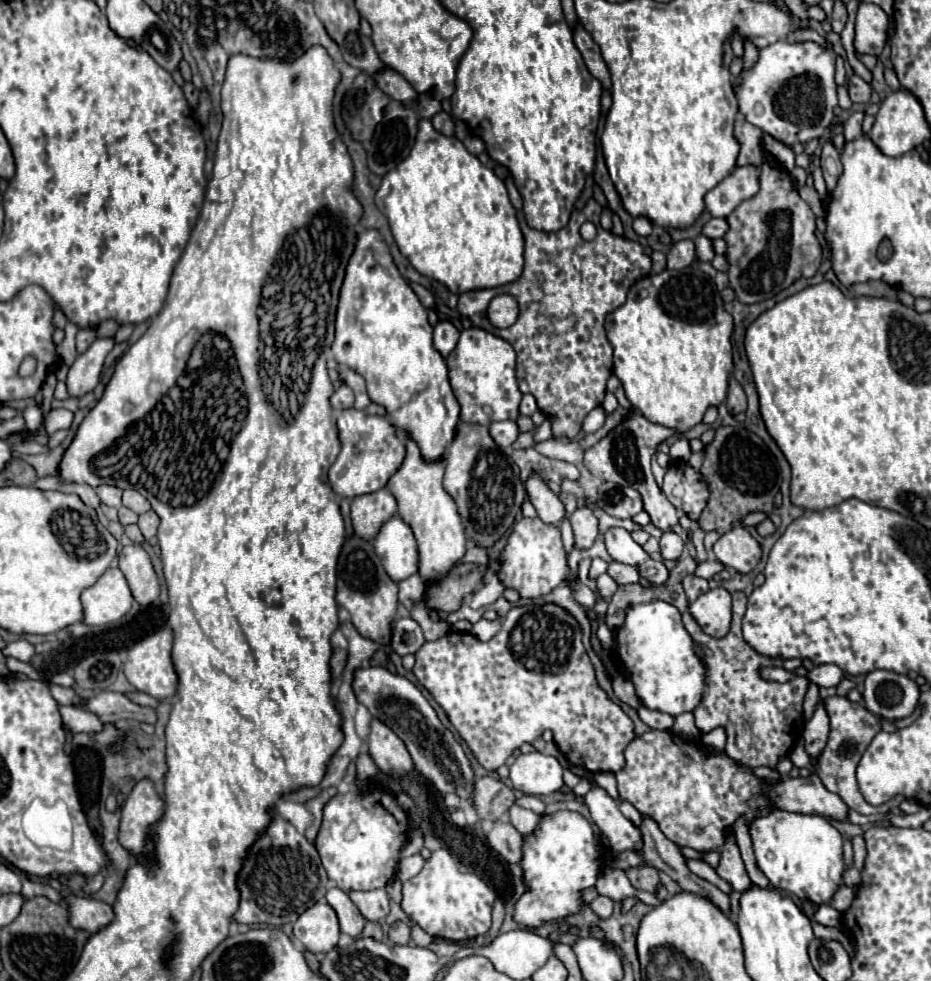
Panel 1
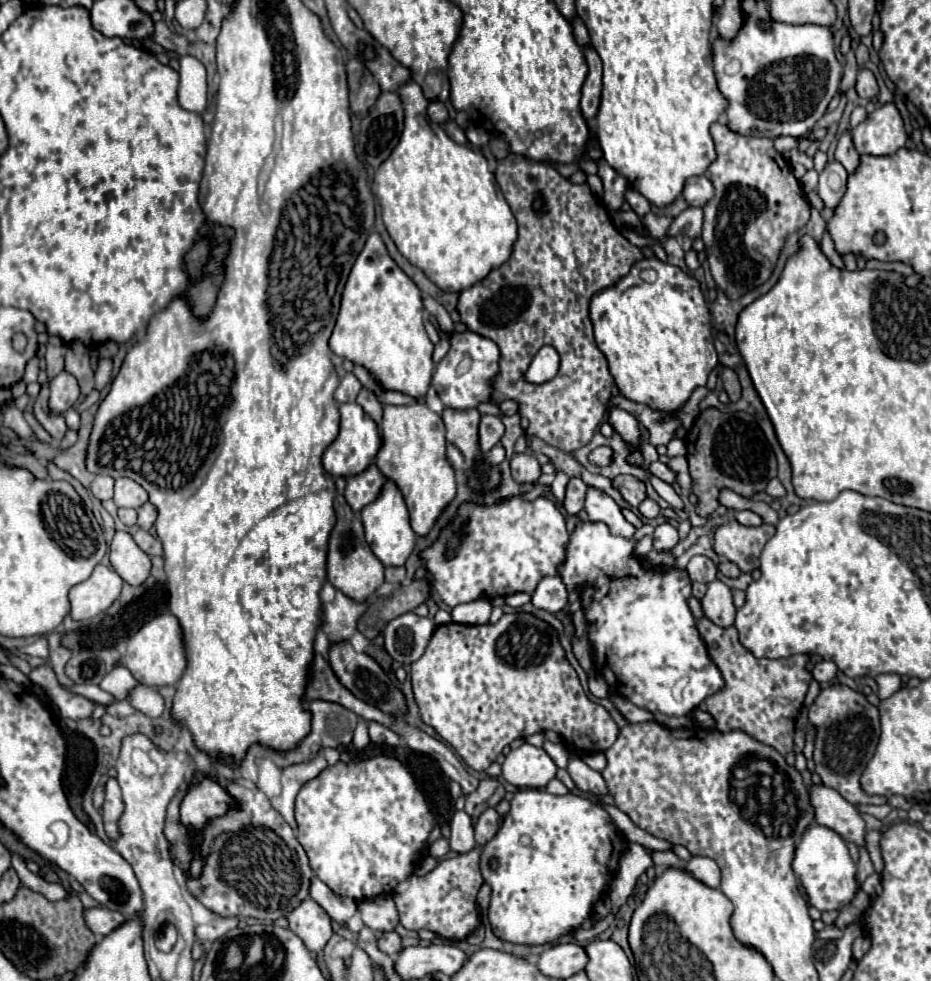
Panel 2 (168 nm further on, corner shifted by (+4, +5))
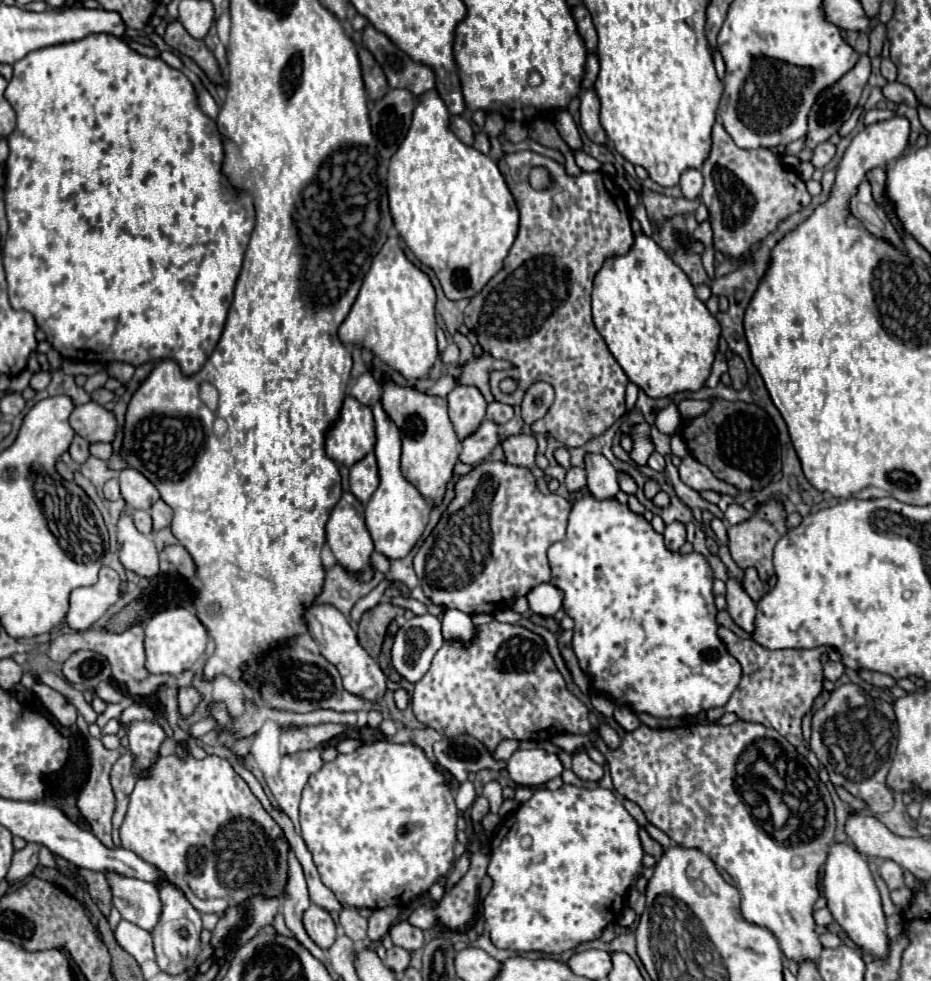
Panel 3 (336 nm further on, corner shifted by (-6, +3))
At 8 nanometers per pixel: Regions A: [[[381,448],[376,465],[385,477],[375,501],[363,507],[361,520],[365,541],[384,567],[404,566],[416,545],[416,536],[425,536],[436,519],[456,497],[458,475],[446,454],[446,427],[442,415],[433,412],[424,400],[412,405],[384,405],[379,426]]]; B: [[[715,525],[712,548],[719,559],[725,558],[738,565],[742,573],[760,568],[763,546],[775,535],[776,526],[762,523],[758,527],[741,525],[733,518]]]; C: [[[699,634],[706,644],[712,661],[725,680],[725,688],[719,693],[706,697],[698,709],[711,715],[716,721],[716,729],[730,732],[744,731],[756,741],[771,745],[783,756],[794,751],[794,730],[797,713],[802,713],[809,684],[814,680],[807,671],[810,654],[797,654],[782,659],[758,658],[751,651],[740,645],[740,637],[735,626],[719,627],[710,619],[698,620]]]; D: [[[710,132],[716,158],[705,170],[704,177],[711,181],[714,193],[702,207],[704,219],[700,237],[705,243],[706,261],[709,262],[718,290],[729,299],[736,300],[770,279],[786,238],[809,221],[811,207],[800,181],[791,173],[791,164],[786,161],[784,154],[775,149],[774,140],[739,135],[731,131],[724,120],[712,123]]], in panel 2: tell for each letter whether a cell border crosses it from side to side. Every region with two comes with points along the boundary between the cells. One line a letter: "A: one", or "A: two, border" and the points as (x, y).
A: two, border (385, 478), (391, 479), (399, 489), (408, 512), (410, 527), (416, 535)
B: one
C: one
D: one

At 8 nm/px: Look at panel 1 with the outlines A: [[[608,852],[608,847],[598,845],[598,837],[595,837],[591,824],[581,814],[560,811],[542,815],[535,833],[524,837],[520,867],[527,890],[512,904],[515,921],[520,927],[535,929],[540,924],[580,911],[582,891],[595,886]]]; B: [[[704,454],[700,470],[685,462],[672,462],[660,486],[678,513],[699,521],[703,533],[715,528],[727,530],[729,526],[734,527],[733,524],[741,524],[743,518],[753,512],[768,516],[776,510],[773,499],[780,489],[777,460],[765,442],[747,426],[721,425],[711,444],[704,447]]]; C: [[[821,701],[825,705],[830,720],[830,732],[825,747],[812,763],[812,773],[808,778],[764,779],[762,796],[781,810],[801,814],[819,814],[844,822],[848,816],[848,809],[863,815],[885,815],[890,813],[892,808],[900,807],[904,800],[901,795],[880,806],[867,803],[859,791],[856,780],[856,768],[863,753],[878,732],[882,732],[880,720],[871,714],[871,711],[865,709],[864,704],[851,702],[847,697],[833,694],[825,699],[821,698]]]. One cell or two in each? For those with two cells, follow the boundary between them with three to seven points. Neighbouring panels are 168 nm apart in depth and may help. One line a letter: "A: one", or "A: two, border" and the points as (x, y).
A: one
B: two, border (700, 470), (707, 484), (709, 496), (706, 505), (698, 517), (699, 520)
C: two, border (812, 772), (818, 776), (820, 781), (830, 791), (836, 793), (848, 808)

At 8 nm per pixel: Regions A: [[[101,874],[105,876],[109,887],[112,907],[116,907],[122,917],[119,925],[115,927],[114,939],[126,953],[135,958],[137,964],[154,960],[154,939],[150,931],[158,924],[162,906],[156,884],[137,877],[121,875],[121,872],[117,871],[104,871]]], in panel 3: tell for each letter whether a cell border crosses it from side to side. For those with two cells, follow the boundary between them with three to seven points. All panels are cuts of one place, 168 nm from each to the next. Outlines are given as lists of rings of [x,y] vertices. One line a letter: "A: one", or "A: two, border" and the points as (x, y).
A: two, border (122, 919), (124, 918), (149, 931)

